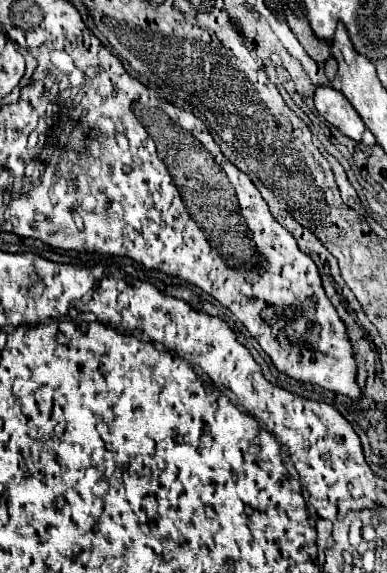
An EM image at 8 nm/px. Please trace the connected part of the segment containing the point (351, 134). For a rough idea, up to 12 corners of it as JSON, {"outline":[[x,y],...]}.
{"outline":[[332,86],[314,92],[328,124],[360,142],[366,128],[352,104]]}

